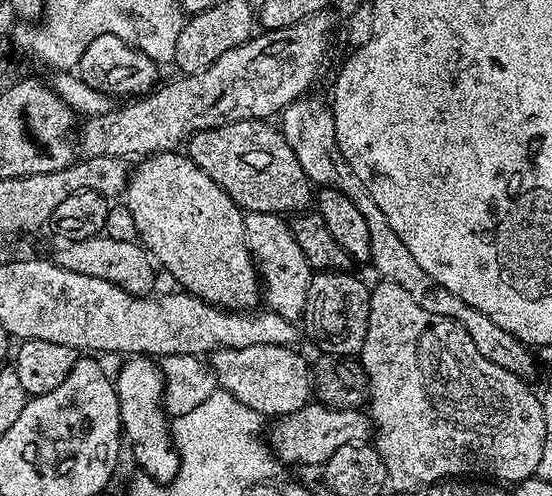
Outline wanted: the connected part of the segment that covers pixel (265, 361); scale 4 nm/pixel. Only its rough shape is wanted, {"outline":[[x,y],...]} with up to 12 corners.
{"outline":[[285,345],[217,349],[217,386],[283,419],[314,393],[307,359]]}

